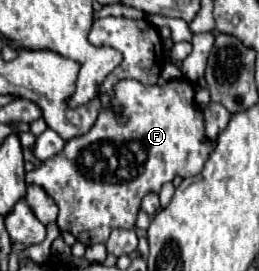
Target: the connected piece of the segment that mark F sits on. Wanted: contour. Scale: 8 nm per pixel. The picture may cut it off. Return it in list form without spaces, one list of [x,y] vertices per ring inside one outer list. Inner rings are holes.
[[[174,79],[162,87],[148,87],[138,81],[120,81],[118,89],[114,89],[112,109],[100,111],[98,121],[86,135],[66,141],[62,153],[42,161],[36,169],[26,173],[26,183],[44,187],[44,191],[60,205],[60,231],[72,233],[86,247],[102,243],[108,239],[112,229],[134,227],[144,195],[160,193],[162,185],[174,181],[174,177],[186,179],[200,175],[208,155],[216,147],[216,141],[206,137],[204,113],[196,107],[194,93],[196,85],[190,79]],[[116,107],[124,107],[124,125],[114,117]]]

